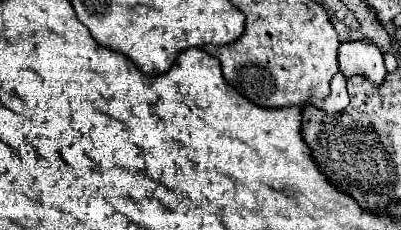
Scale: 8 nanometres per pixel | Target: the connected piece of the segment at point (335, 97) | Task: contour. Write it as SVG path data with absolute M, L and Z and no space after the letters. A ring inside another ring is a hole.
M337 73L333 79L331 79L331 93L327 99L313 99L311 105L313 107L319 107L328 113L340 113L349 105L349 95L347 95L347 89L345 89L345 77L343 73Z

